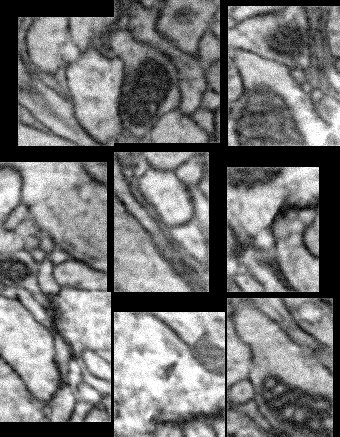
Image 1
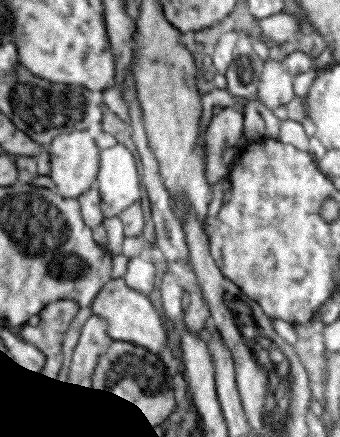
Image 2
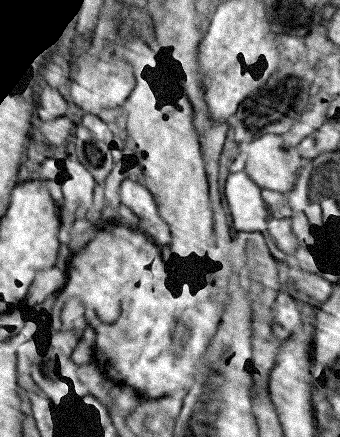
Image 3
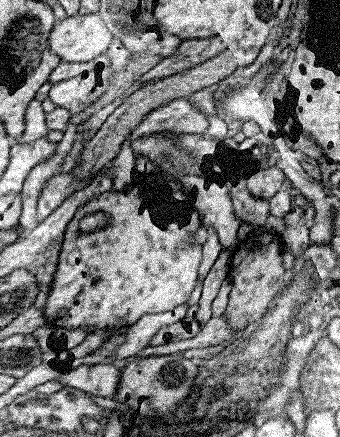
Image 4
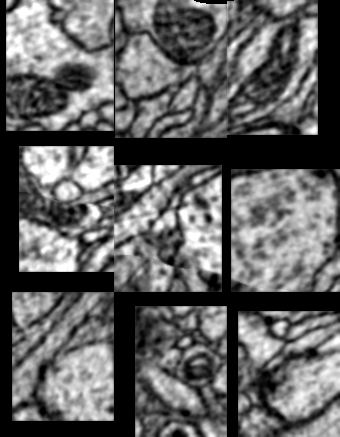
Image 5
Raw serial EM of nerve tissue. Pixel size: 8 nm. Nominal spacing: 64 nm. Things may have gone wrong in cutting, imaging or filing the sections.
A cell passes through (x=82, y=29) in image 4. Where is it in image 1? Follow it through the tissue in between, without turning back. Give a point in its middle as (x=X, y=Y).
(x=173, y=134)

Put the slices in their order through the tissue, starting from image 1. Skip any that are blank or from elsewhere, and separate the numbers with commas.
1, 3, 2, 5, 4

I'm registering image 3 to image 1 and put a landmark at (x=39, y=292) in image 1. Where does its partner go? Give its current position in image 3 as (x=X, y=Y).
(x=84, y=216)

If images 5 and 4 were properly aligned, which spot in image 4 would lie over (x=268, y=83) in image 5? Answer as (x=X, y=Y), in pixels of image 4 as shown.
(x=2, y=309)

